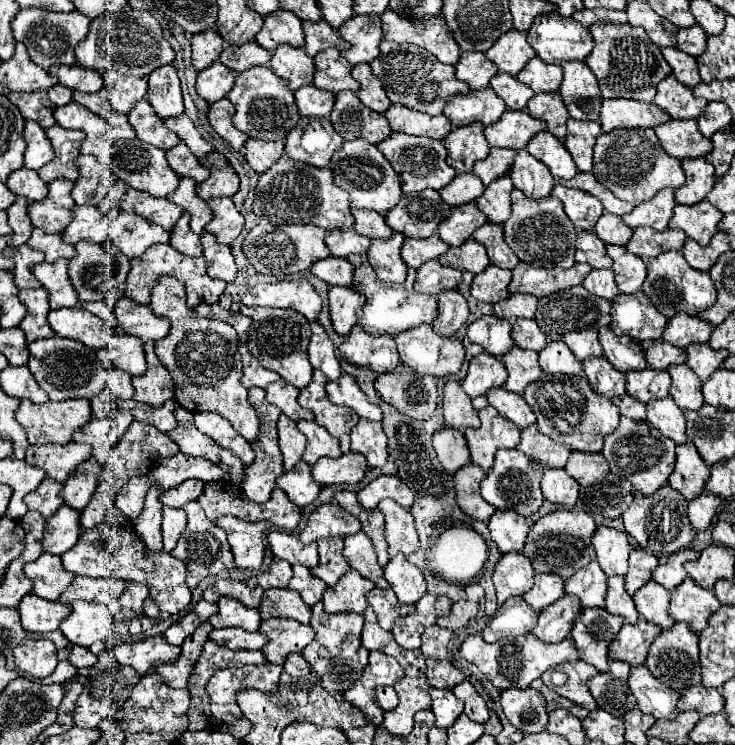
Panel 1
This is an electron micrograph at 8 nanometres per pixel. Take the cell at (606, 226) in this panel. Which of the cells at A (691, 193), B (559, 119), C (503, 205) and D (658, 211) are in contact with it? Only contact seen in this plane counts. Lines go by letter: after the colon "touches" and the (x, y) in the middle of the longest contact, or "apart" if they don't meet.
A: apart
B: apart
C: apart
D: touches (626, 223)

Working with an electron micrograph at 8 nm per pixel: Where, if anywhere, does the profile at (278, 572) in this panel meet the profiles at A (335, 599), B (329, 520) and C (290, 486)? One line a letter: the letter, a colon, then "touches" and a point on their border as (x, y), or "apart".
A: apart
B: apart
C: apart

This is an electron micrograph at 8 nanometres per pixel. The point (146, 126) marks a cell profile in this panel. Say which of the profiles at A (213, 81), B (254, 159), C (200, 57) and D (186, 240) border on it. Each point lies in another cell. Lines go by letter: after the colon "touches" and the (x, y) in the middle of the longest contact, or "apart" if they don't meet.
A: apart
B: apart
C: apart
D: apart

